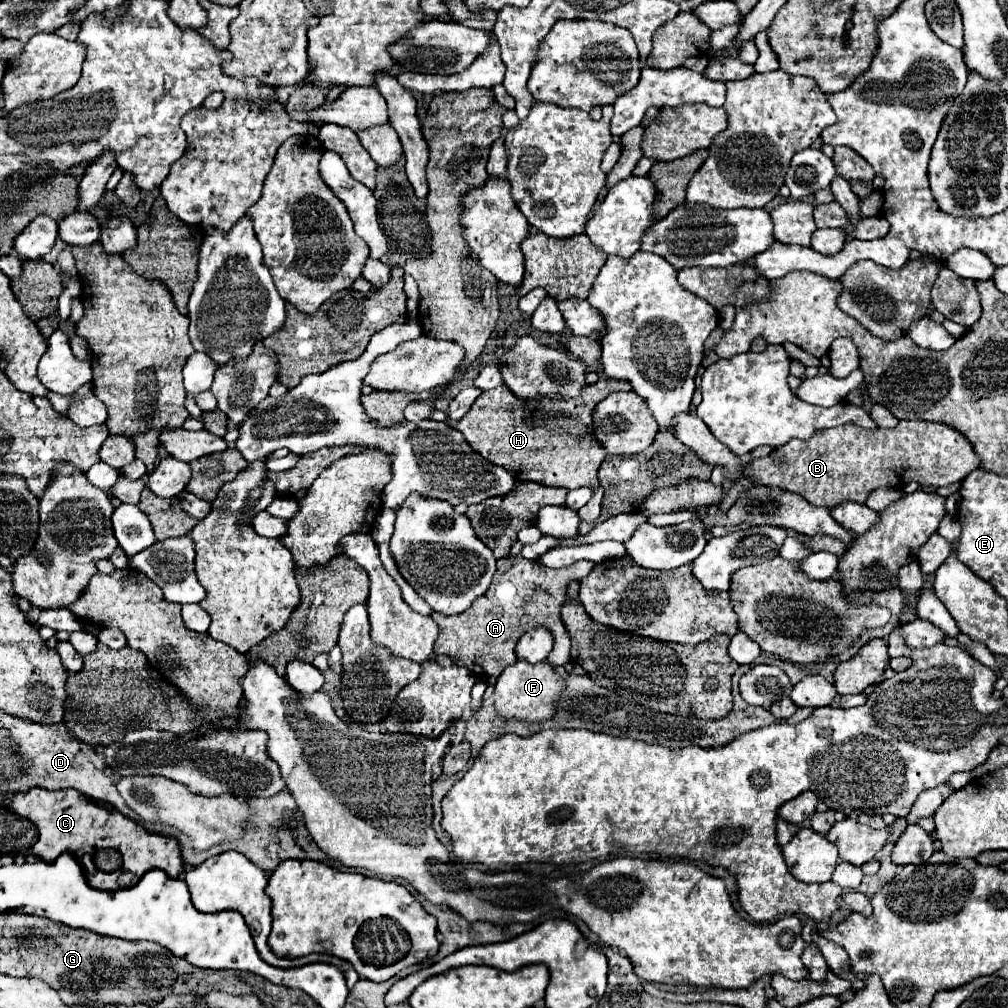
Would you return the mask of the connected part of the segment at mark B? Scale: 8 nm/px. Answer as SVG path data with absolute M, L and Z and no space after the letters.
M900 421L894 429L862 429L846 423L818 431L810 441L792 439L768 457L752 459L748 473L760 485L792 491L812 505L832 509L844 501L864 503L878 487L898 487L898 473L900 487L918 481L938 489L962 481L978 467L974 447L954 427L932 421Z

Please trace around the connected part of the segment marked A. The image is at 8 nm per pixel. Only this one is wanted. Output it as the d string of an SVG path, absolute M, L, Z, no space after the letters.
M520 555L500 559L488 593L478 597L468 611L448 617L442 613L432 615L440 627L434 653L448 655L456 665L472 661L474 665L464 667L472 669L478 677L500 677L506 667L516 663L514 647L518 639L534 627L546 627L554 635L554 649L549 653L548 661L554 667L566 665L570 661L570 637L560 619L560 605L566 599L568 583L574 579L580 581L592 571L592 567L594 563L590 561L578 561L576 565L564 569L550 569Z

